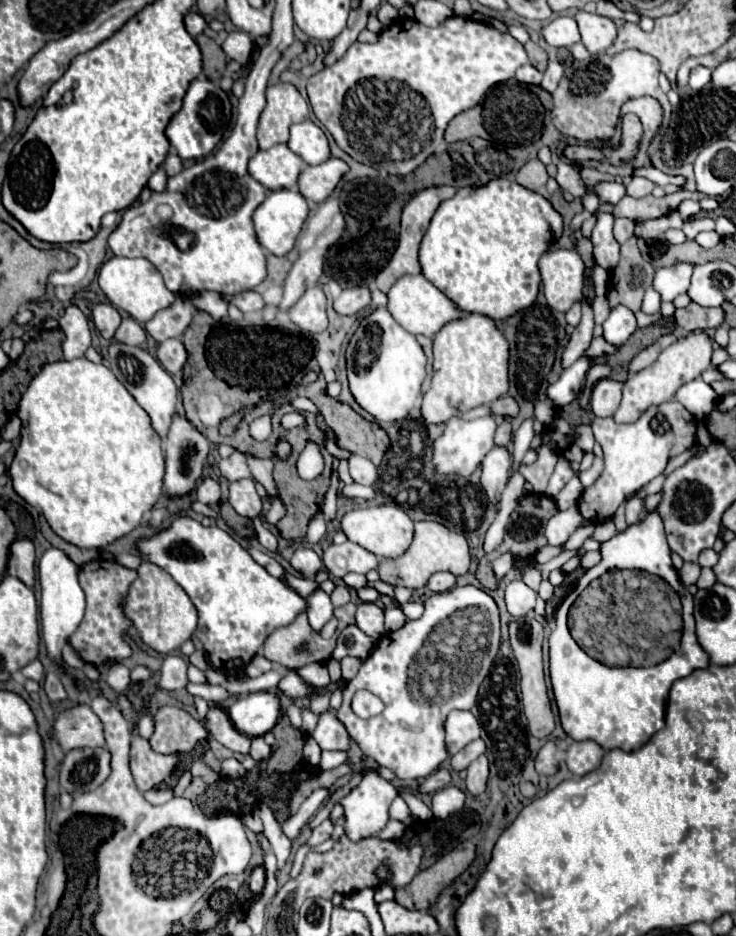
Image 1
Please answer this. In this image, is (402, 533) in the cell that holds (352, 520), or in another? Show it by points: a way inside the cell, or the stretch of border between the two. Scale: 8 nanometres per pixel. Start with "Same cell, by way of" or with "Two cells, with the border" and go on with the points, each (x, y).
Same cell, by way of (377, 524)

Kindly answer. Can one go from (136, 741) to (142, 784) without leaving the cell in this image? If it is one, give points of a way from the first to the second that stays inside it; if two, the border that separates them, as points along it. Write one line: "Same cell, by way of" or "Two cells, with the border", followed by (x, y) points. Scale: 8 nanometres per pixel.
Same cell, by way of (140, 763)

